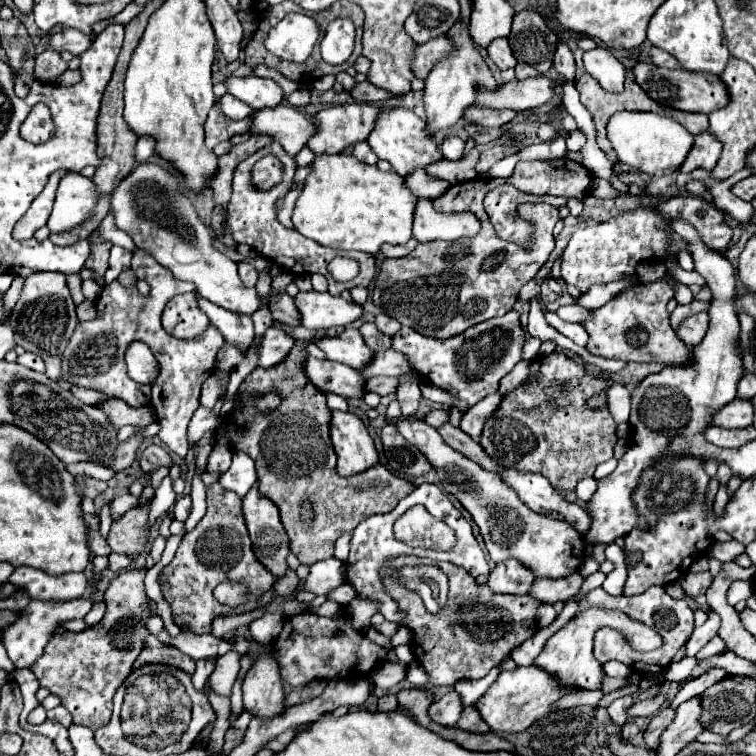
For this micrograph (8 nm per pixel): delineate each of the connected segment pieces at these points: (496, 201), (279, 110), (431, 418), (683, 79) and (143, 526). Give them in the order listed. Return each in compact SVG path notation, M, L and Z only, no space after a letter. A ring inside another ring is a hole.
M499 186L485 196L485 210L489 214L495 232L509 242L528 247L531 244L533 224L522 219L517 213L517 206L523 202L549 202L553 206L563 206L567 198L559 196L533 196L533 194L519 194L513 186Z
M289 104L253 110L249 120L249 134L269 134L273 140L281 142L289 156L295 156L309 140L309 134L313 134L311 116L295 110Z
M431 410L423 420L425 420L425 422L429 422L431 426L439 428L441 424L445 424L445 422L447 422L447 412L445 412L445 410Z
M637 62L631 70L633 70L635 82L641 86L641 90L645 90L661 106L669 106L669 108L683 110L683 112L709 114L709 112L713 112L713 110L717 110L729 102L727 92L725 92L725 84L719 82L719 76L715 76L715 74L689 72L683 68L665 70L661 66L655 66L653 62Z
M139 504L137 508L127 510L119 520L111 524L107 544L111 552L127 554L129 558L137 558L145 552L149 542L149 506Z

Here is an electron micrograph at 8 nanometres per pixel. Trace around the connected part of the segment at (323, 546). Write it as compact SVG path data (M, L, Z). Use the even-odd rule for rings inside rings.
M293 346L289 350L289 354L285 356L285 360L279 362L277 366L255 368L241 382L233 410L227 416L223 416L223 422L221 422L223 428L221 428L219 438L227 440L227 446L231 442L233 452L245 452L253 458L253 462L257 466L259 492L265 498L273 500L277 504L277 508L281 510L281 522L285 526L285 532L289 534L291 552L301 560L301 564L315 564L319 560L333 556L335 540L343 532L353 532L359 522L363 522L365 518L369 518L373 514L391 512L397 506L397 502L401 498L405 498L405 494L409 494L409 490L413 490L413 484L403 478L393 476L381 464L377 464L357 476L341 477L335 472L335 452L333 452L331 436L329 436L331 410L327 408L325 394L319 392L311 382L307 382L303 370L301 370L301 362L305 360L305 356L307 356L307 352L303 350L303 346ZM269 392L277 392L281 396L281 404L275 410L261 412L255 406L255 398L259 394L269 394ZM305 502L313 504L311 520L301 518L301 506Z

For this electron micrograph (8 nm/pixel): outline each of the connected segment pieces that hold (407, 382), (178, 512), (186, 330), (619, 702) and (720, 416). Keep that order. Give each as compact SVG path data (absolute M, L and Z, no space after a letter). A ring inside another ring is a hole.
M399 376L401 384L397 386L397 400L401 402L401 414L403 416L411 416L421 400L421 390L419 390L419 378L417 376Z
M181 496L181 498L175 502L173 516L175 516L177 520L185 522L187 516L189 516L189 512L191 512L191 496Z
M197 292L185 294L185 322L165 322L163 326L175 338L199 338L209 328L209 320L197 310Z
M629 694L617 698L617 700L607 708L611 720L617 722L617 724L625 724L625 720L627 720L627 718L625 718L625 710L631 706L631 702L633 702L633 698L631 698Z
M735 398L733 402L725 404L721 410L711 414L713 426L721 428L745 428L753 424L753 408L749 406L749 400Z

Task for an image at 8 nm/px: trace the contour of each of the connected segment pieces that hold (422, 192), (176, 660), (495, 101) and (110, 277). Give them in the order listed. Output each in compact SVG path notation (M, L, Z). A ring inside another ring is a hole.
M423 168L413 170L411 174L403 176L403 184L417 196L417 198L439 198L441 194L445 194L445 190L449 188L447 180L439 180L439 178L431 178L425 174Z
M149 636L145 640L145 650L139 654L137 662L133 664L133 668L141 668L145 664L167 664L167 666L175 666L187 674L193 674L195 670L195 662L185 656L183 652L179 652L177 648L159 642L155 636Z
M533 76L525 80L513 80L503 86L495 94L481 94L477 98L477 106L485 108L509 108L509 110L525 110L537 108L539 104L551 102L555 96L555 82L547 76Z
M113 246L111 248L111 258L109 258L109 268L107 268L105 276L103 276L103 282L111 284L113 280L117 280L117 276L129 268L131 258L133 258L133 254L129 250Z

